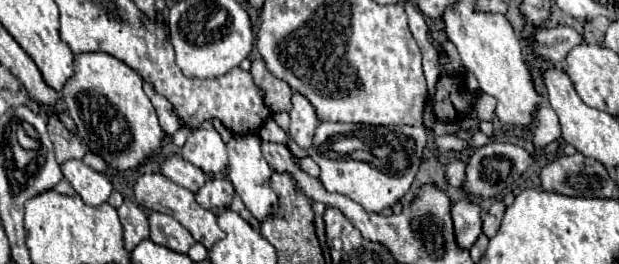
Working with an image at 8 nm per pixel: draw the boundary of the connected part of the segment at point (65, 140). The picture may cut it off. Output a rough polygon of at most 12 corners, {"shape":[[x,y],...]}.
{"shape":[[56,114],[48,116],[48,134],[60,164],[82,160],[84,144],[66,130]]}

